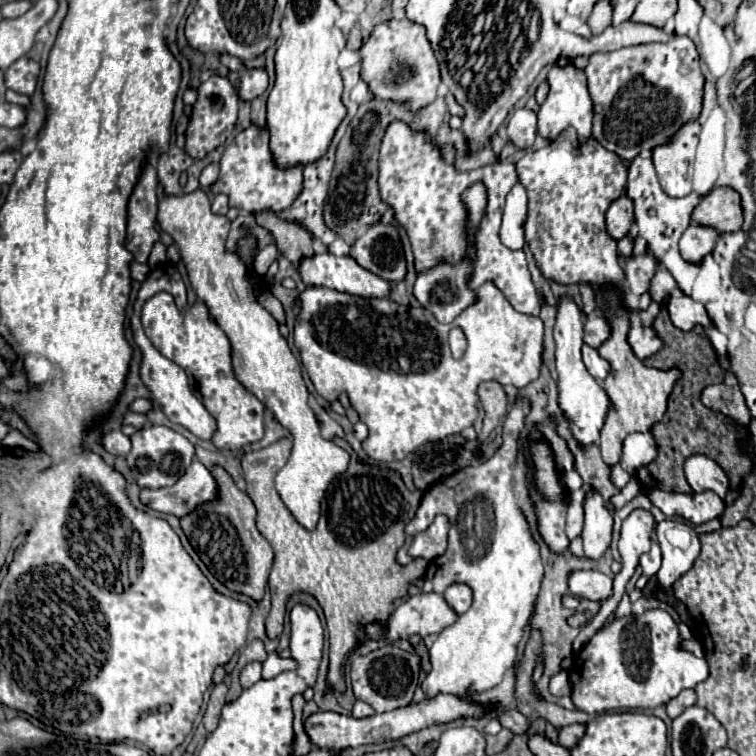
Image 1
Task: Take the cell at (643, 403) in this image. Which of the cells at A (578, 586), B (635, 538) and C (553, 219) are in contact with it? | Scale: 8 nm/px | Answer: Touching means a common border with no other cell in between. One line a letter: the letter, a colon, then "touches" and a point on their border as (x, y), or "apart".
A: apart
B: apart
C: touches (611, 284)

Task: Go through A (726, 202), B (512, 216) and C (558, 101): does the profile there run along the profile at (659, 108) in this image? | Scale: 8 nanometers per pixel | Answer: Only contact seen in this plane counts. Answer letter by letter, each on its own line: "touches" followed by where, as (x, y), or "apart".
A: apart
B: apart
C: touches (592, 101)

